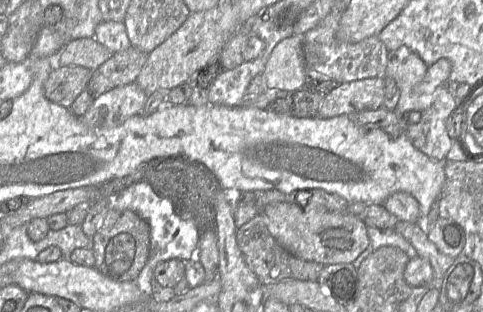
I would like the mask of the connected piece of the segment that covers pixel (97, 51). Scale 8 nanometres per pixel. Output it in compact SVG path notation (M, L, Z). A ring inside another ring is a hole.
M93 38L70 40L56 54L55 67L81 66L95 71L105 63L112 52Z

